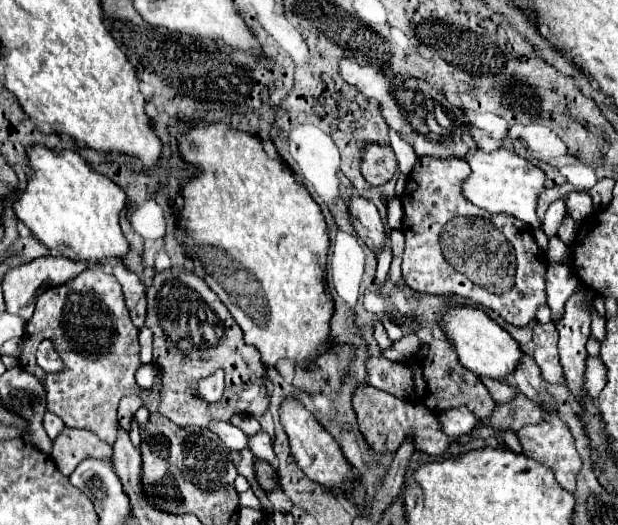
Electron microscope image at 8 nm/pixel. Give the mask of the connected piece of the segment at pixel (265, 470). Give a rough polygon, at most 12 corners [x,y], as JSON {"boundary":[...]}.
{"boundary":[[267,461],[255,463],[259,485],[271,493],[279,489],[277,469]]}

